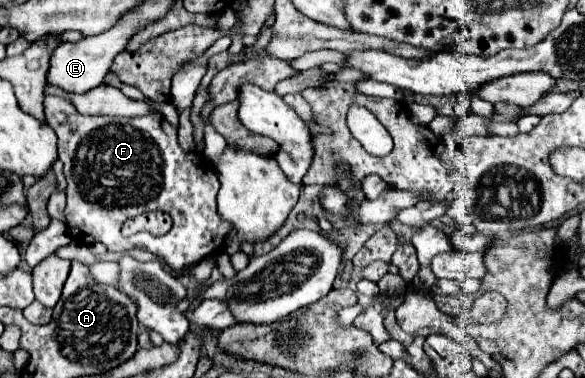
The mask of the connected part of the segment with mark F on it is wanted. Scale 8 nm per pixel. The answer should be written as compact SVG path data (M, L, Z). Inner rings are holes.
M60 97L44 99L46 123L58 135L58 157L64 163L64 175L68 181L66 193L68 203L64 209L66 225L70 235L78 243L100 241L108 247L108 251L122 251L132 247L146 247L148 251L164 257L172 269L182 269L186 265L198 263L202 257L222 251L222 241L226 237L226 221L218 217L216 211L216 193L220 189L220 181L216 177L216 169L206 161L202 153L186 153L180 149L176 139L176 125L166 123L164 117L154 111L142 117L82 117L76 107ZM144 211L164 211L172 217L172 229L162 235L132 235L124 237L120 233L122 223L128 217L140 215Z

